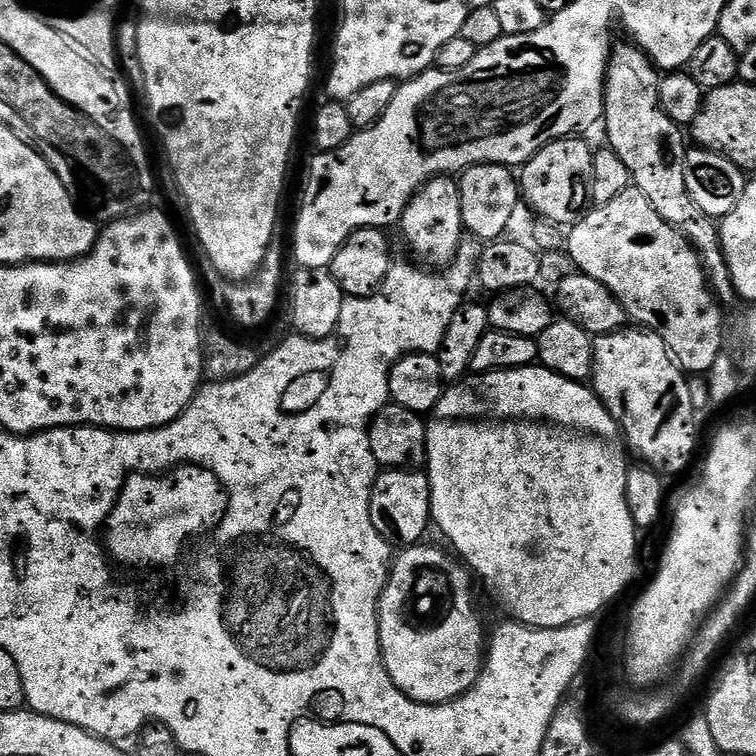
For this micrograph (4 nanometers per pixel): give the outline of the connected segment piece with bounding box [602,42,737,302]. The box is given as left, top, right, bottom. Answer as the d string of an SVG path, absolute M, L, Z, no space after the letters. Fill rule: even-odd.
M631 42L617 43L608 57L608 72L604 76L604 119L602 129L608 135L607 147L612 149L618 158L622 158L626 170L630 170L632 184L642 194L646 194L646 202L654 206L654 210L671 228L676 228L692 244L694 251L700 256L704 272L708 276L708 287L712 295L721 302L737 299L734 282L730 278L730 270L726 266L726 258L722 254L720 229L713 217L707 216L701 208L690 198L686 190L686 170L684 169L684 154L686 143L681 125L675 124L668 117L660 104L661 73L655 64L649 60L647 54Z

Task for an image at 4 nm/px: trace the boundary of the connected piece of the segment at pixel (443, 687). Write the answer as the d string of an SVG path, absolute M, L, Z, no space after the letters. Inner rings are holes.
M428 543L403 549L392 561L388 585L380 595L380 653L394 686L414 703L450 704L463 692L469 692L480 676L486 663L486 628L484 632L476 617L476 608L472 605L473 581L465 565Z

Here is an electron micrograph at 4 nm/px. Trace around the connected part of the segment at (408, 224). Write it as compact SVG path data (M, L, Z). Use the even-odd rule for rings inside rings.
M436 176L422 185L400 215L398 228L404 231L404 240L412 247L417 265L428 270L447 268L466 236L459 183L448 176Z

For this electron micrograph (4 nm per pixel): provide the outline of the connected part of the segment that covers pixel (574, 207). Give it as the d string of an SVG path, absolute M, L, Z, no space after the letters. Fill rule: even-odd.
M584 138L555 140L536 153L518 172L518 183L523 203L529 204L539 219L557 226L571 226L584 215L590 204L592 191L593 149L588 149Z

